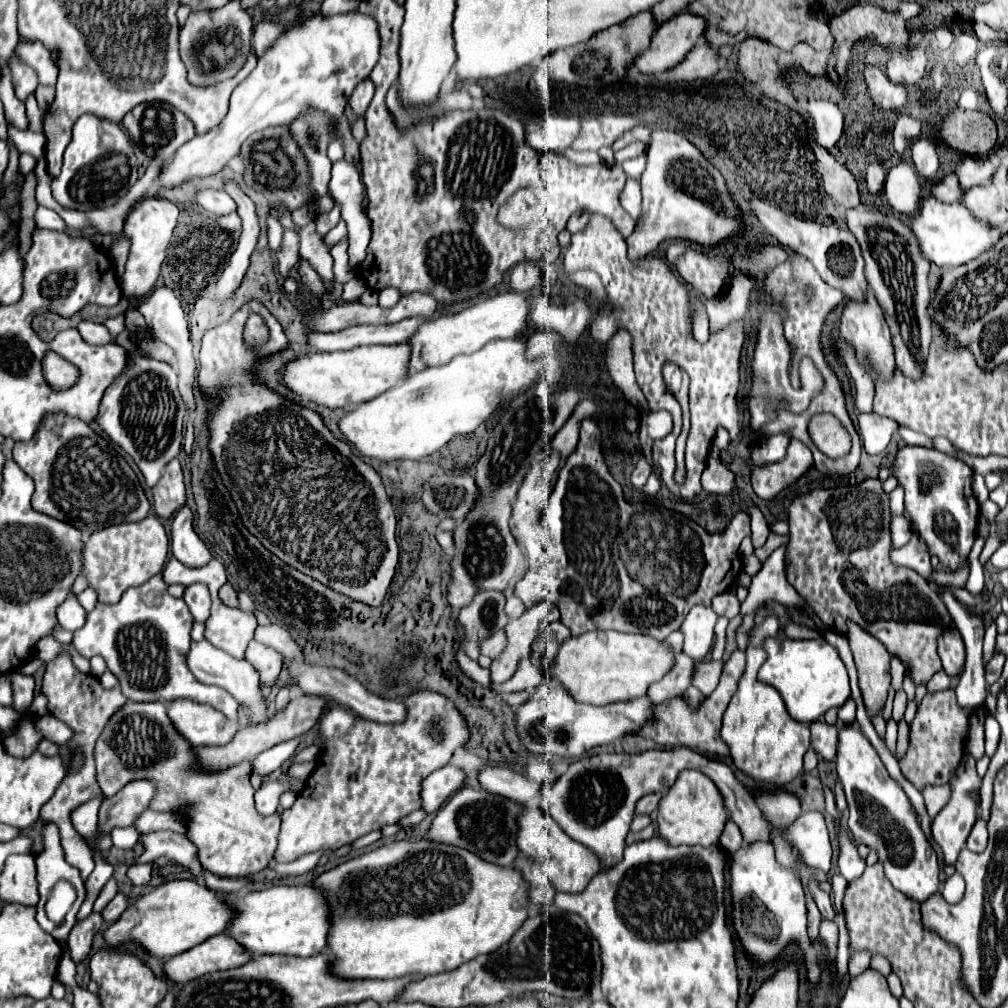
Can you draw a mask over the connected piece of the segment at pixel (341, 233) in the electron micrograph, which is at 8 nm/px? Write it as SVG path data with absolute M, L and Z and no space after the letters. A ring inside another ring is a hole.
M341 220L341 222L325 236L325 244L333 246L333 244L337 244L341 238L345 238L345 236L347 236L347 228L345 228L345 222Z

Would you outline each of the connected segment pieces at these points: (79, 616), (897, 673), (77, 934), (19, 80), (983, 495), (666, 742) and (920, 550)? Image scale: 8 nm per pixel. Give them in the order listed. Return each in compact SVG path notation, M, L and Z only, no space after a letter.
M75 596L67 598L59 608L57 608L57 618L59 618L59 624L61 628L65 630L79 630L83 624L85 624L85 618L87 618L87 612L85 608L79 604L79 600Z
M891 655L890 660L890 674L891 674L891 687L895 692L902 689L905 667L897 656Z
M93 912L89 914L85 920L77 922L69 934L69 952L71 952L71 958L75 962L81 962L89 950L91 950L91 942L93 942L93 936L101 930L101 926L105 924L103 916Z
M11 54L11 58L7 60L7 66L11 70L13 76L13 86L15 86L15 94L19 100L25 100L31 92L35 92L39 80L35 76L35 70L27 64L23 64L15 54Z
M975 474L973 476L973 492L979 505L982 505L987 500L987 496L989 496L989 490L987 490L985 480L983 480L981 474Z
M737 650L729 658L729 662L723 666L719 686L713 690L711 696L707 696L703 700L703 704L697 710L689 708L689 704L679 696L675 700L665 700L663 704L655 704L653 706L653 720L643 724L643 728L639 728L639 732L635 732L635 736L649 738L655 744L661 744L661 746L667 746L667 748L685 746L685 748L693 748L695 752L701 752L701 754L729 756L729 748L727 748L727 744L723 744L723 740L719 736L719 728L721 728L723 712L725 712L731 696L735 694L737 682L743 676L743 672L745 672L745 650Z
M913 530L913 538L907 546L899 548L899 550L893 550L891 552L891 562L897 564L897 566L907 566L915 572L919 572L921 576L929 576L933 572L931 564L929 564L929 550L927 550L927 544L915 534Z

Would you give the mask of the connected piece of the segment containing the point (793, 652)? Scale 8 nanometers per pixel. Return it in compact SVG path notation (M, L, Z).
M765 638L763 648L767 652L767 660L759 668L759 682L773 686L785 706L787 712L799 722L815 722L829 708L843 706L849 698L849 676L845 664L841 662L837 650L825 642L825 638L815 640L791 640L783 638Z

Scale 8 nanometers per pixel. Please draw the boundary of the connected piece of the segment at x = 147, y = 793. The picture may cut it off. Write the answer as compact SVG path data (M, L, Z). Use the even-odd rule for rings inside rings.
M137 780L137 782L127 784L125 788L121 788L115 796L105 798L105 800L103 800L103 808L99 810L99 832L101 832L101 834L111 834L111 830L113 830L115 826L121 826L121 828L133 826L135 818L149 808L149 804L151 804L151 800L153 800L153 794L155 794L153 784L149 784L147 780Z

